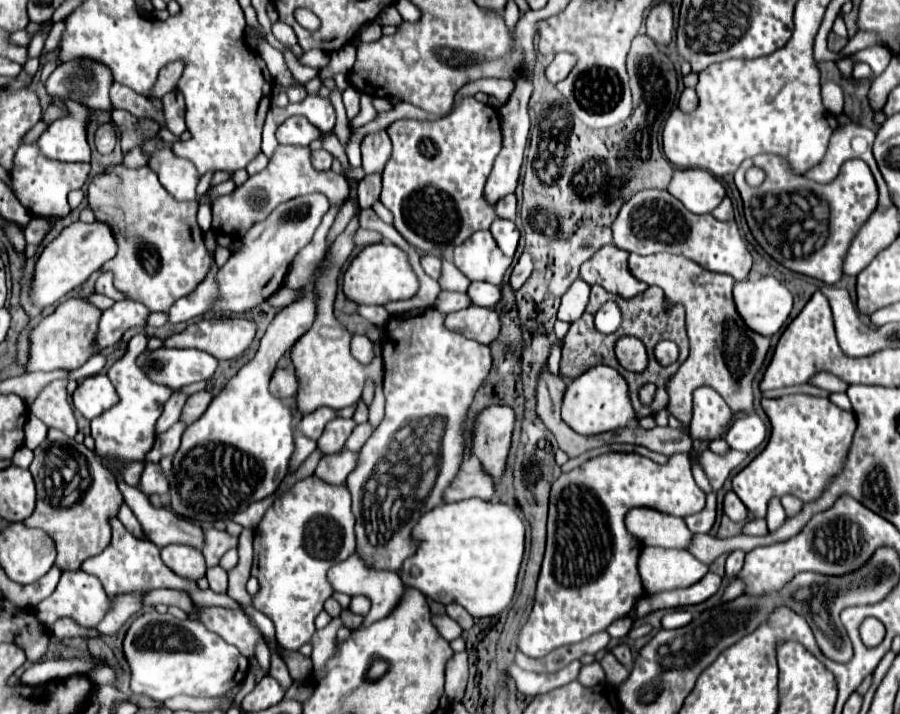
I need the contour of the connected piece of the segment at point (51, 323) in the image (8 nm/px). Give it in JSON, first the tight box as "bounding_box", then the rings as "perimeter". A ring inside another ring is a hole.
{"bounding_box":[25,298,99,372],"perimeter":[[[67,298],[57,306],[53,314],[43,318],[29,332],[29,360],[25,372],[51,372],[51,370],[75,370],[85,364],[89,354],[89,342],[97,332],[99,310],[87,304],[83,298]]]}

